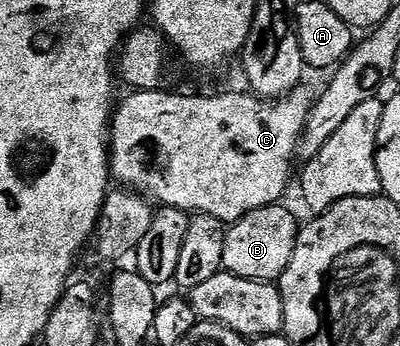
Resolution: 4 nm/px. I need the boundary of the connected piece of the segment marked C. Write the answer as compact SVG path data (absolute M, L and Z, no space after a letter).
M299 84L288 94L281 98L267 100L246 94L169 94L169 89L160 90L134 90L126 99L117 103L116 109L110 119L110 173L115 183L129 188L135 192L141 192L145 197L162 206L180 208L191 215L207 214L216 216L223 224L233 224L241 220L245 214L256 208L273 206L283 201L282 193L290 182L290 169L296 166L298 153L298 141L304 132L304 124L310 115L310 109L314 106L315 95L305 90L305 85Z

